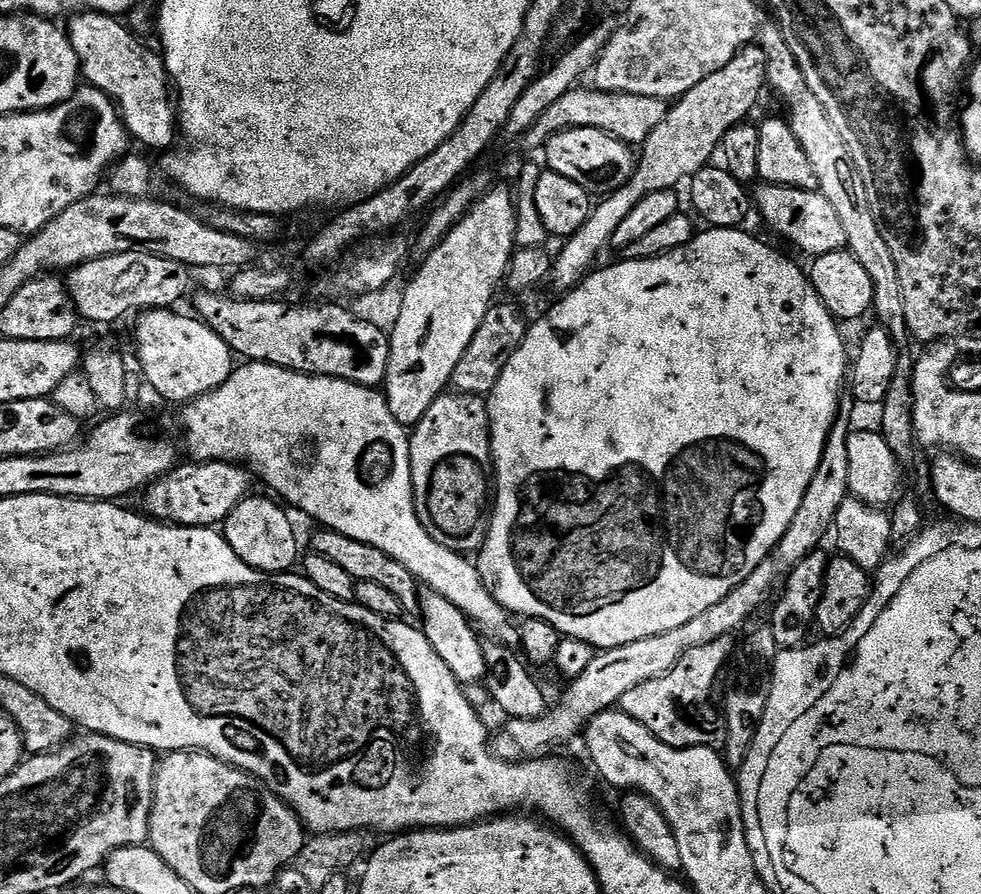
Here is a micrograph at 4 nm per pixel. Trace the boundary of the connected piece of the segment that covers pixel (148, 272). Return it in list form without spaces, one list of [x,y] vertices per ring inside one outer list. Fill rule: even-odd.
[[[123,252],[113,256],[99,256],[85,264],[77,264],[66,276],[66,287],[72,297],[77,313],[96,324],[112,324],[123,318],[127,312],[133,314],[150,308],[172,308],[187,294],[191,293],[193,269],[179,264],[165,256],[155,256],[149,252]]]

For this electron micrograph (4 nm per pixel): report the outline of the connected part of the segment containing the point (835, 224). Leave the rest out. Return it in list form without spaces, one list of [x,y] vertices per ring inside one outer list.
[[[783,184],[759,185],[761,188],[754,192],[754,208],[760,216],[776,232],[781,232],[796,248],[801,248],[808,258],[822,254],[841,251],[847,245],[848,235],[842,226],[842,218],[838,218],[838,210],[830,206],[827,198],[819,190],[802,188],[785,188]]]

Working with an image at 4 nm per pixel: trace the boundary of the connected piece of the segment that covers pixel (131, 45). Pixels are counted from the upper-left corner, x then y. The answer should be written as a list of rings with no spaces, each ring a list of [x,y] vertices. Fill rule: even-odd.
[[[87,10],[73,15],[67,21],[66,31],[68,40],[74,46],[74,54],[78,54],[82,76],[91,87],[102,90],[109,101],[114,102],[120,109],[118,114],[124,121],[129,137],[148,148],[171,149],[178,140],[178,104],[174,99],[174,88],[170,83],[168,67],[164,65],[163,55],[159,51],[151,52],[143,44],[141,37],[127,23],[121,22],[115,16],[106,16],[102,12]]]

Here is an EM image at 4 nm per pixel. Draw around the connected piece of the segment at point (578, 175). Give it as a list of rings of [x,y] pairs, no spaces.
[[[567,127],[548,139],[542,155],[548,159],[547,167],[551,171],[562,174],[562,178],[570,178],[570,182],[578,182],[592,194],[616,192],[626,186],[638,163],[637,153],[629,145],[597,128]]]

